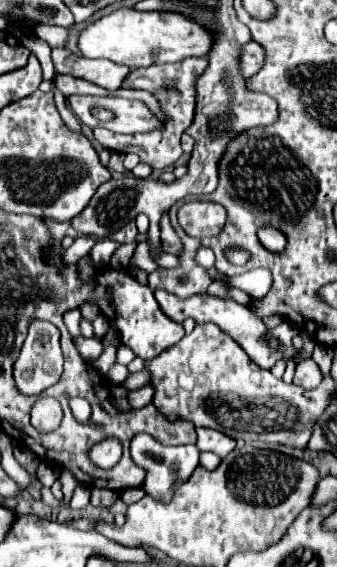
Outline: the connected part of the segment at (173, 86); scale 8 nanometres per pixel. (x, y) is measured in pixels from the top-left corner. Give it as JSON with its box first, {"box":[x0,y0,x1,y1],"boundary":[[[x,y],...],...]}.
{"box":[94,57,208,169],"boundary":[[[188,57],[184,61],[166,63],[160,67],[144,67],[144,69],[130,71],[130,75],[122,83],[122,89],[140,89],[140,91],[152,93],[158,99],[160,109],[166,117],[162,121],[162,127],[148,133],[134,133],[134,135],[120,135],[108,129],[94,129],[94,137],[108,149],[114,149],[120,153],[136,153],[140,161],[150,163],[154,169],[164,169],[174,165],[182,155],[180,135],[192,123],[192,117],[194,117],[194,103],[196,103],[194,81],[196,81],[196,75],[200,75],[200,71],[204,71],[206,65],[208,65],[208,59],[204,57]]]}

